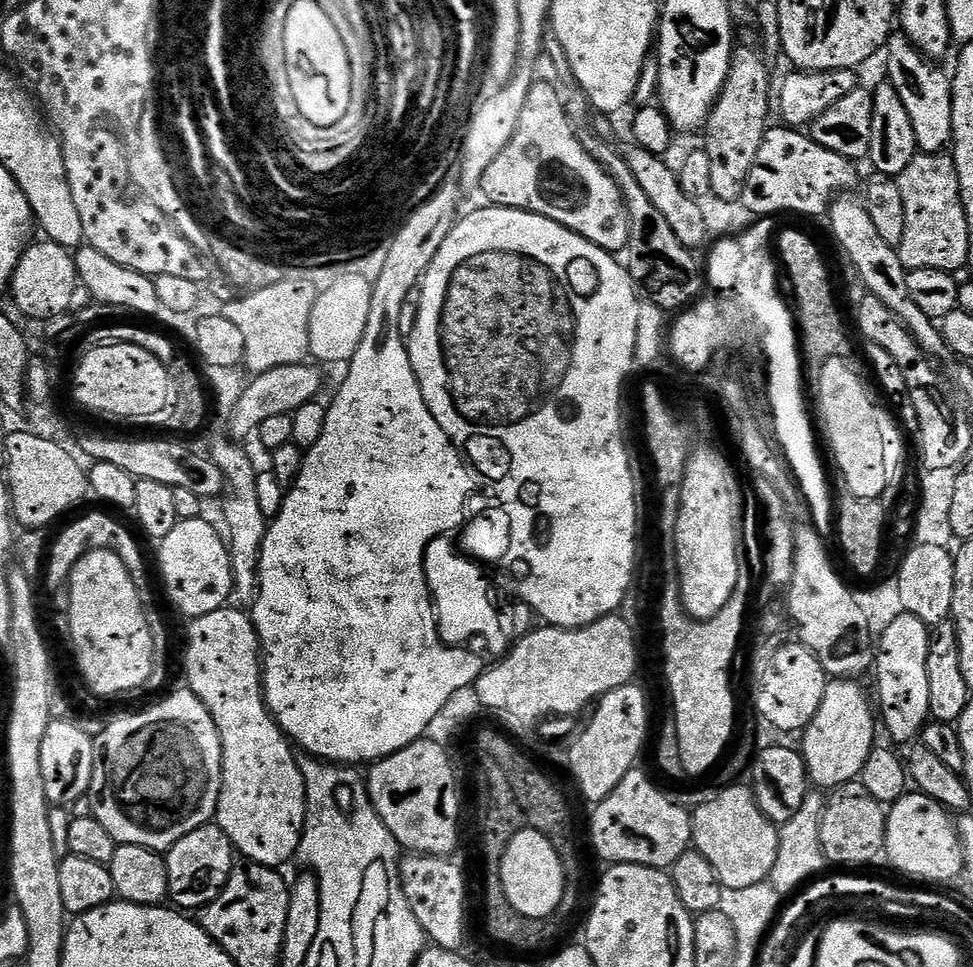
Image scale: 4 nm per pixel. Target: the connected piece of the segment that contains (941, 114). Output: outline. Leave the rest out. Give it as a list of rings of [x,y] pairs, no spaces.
[[[893,34],[886,45],[888,54],[887,79],[898,90],[898,98],[902,98],[902,106],[906,106],[906,114],[910,114],[910,122],[914,126],[916,147],[921,153],[943,153],[952,144],[952,81],[949,73],[939,68],[940,64],[928,59],[903,34]]]

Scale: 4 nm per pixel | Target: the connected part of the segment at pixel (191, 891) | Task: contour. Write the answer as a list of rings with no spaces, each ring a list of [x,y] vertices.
[[[215,822],[206,823],[198,830],[190,830],[190,834],[174,842],[174,846],[166,853],[171,903],[180,910],[203,910],[215,902],[232,873],[232,856],[232,839]]]

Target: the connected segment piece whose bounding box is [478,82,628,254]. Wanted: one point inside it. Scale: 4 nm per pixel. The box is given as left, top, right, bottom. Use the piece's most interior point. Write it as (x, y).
(545, 169)

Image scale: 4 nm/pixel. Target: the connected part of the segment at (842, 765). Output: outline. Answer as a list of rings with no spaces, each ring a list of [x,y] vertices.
[[[852,678],[829,679],[822,698],[822,706],[818,706],[818,714],[814,714],[807,728],[803,729],[804,765],[808,767],[809,781],[817,789],[840,788],[843,784],[857,779],[862,766],[866,766],[866,758],[870,758],[872,749],[877,743],[877,717],[875,715],[872,717],[868,696],[856,684],[857,681]]]

